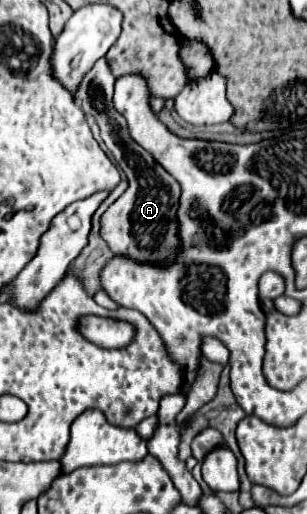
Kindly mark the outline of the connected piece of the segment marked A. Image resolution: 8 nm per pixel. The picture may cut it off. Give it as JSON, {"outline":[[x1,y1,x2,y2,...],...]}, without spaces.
{"outline":[[106,57,98,59,94,67,82,77,74,97,76,103,82,107,84,113,92,115,100,127,100,137,108,151,114,155,118,161,120,169,128,177,128,189,124,195,110,205,110,209,102,215,102,229,100,235,102,239,110,245,114,255,130,257,140,263,152,263,152,265,162,265,168,267,174,263,182,251,182,243,178,237,178,199,180,199,180,185,178,181,162,167,156,163,156,159,144,151,128,133,126,119,118,115,112,103,114,95,114,75,106,63]]}

